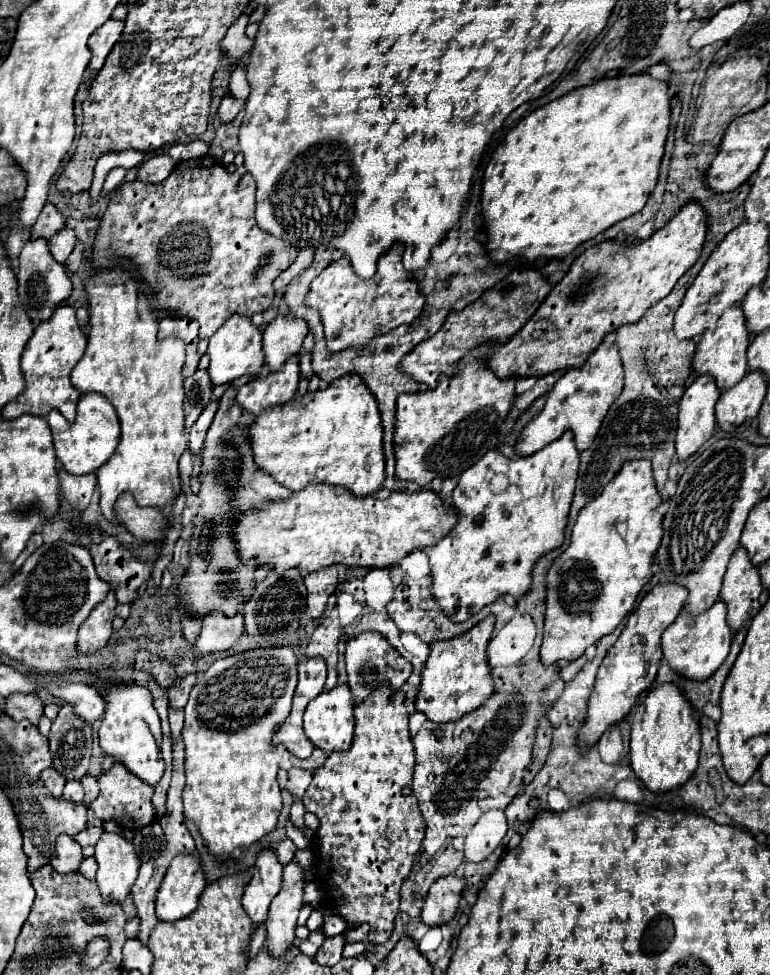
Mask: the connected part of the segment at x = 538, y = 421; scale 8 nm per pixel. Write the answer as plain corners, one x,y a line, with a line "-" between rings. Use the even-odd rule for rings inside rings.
603,342
597,352
593,352
591,358
581,368
569,368
553,386
549,392
547,404
541,410
539,416
535,416
519,436
515,448
521,456
529,456
549,442
557,440
565,430
571,430
575,434
577,450
585,450
591,446
595,434
599,432
599,426
609,410
609,406
621,396
623,390
623,364
619,356
619,348
613,342

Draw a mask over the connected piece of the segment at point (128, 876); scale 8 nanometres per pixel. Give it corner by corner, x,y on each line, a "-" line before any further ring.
105,832
95,844
95,858
99,864
95,880
101,898
117,902
125,900
139,870
139,858
133,844
121,834

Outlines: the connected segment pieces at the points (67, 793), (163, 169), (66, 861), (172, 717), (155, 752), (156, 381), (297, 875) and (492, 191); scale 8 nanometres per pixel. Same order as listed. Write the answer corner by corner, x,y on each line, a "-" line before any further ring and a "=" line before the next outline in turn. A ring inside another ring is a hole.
67,782
65,790
63,790
63,798
73,800
73,802
83,802
83,786
81,786
81,782
=
157,154
153,158
149,158
137,172
137,178
141,182
149,182
149,184
159,184
163,182
171,170
175,168
175,164
171,162
169,154
=
61,834
57,838
57,844
55,844
55,854
51,858
51,866
57,872
65,874
65,872
75,872
79,868
81,860
83,860
81,846
73,838
=
169,710
169,726
171,726
171,742
177,744
177,738
181,736
181,728
183,728
183,712
175,712
=
99,686
99,690
105,694
105,700
107,700
103,724
99,728
99,744
101,744
103,752
107,756
111,756
115,762
121,762
129,772
133,772
143,782
155,786
159,782
159,778
163,776
165,766
163,766
163,760
161,760
159,746
157,746
157,741
160,741
162,737
161,724
159,724
159,716
155,712
155,708
151,704
149,690
143,688
143,686
119,686
119,688
111,688
111,690
103,690
103,686
=
121,268
103,270
85,282
87,298
91,304
91,330
85,356
71,372
73,386
81,392
103,394
117,410
121,422
121,436
115,454
97,470
97,486
101,490
101,512
105,520
121,526
115,514
115,502
119,494
131,492
141,506
153,506
163,510
167,504
175,502
181,494
179,480
179,458
187,450
187,428
183,422
183,376
181,366
185,362
185,346
179,338
157,340
157,316
151,304
143,298
143,290
137,288
137,280
127,278
=
291,860
283,868
283,884
279,894
271,902
265,922
265,948
271,956
283,956
295,938
297,914
303,904
303,884
303,870
297,866
295,860
=
649,72
641,74
629,74
629,76
615,76
615,78
603,78
595,80
593,84
581,86
577,90
571,90
569,94
537,108
529,116
525,116
503,140
503,144
497,146
497,150
491,156
491,162
487,164
485,170
485,180
483,180
483,194
481,194
481,206
483,206
483,216
487,222
487,250
491,254
491,260
497,264
507,262
509,258
525,258
525,260
537,260
537,258
565,258
569,256
579,244
595,238
603,230
611,228
615,222
625,220
639,212
653,188
657,186
659,180
659,166
665,154
665,142
671,126
671,96
669,96
669,80
655,80

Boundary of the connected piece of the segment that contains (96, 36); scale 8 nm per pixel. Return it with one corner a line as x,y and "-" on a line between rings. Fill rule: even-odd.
109,20
91,34
91,38
89,38
89,48
93,52
93,58
89,62
91,68
99,70
105,64
105,58
111,52
111,46
117,44
123,28
125,28
123,20

